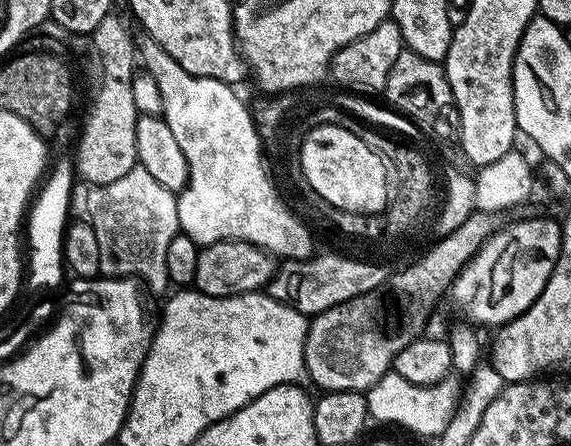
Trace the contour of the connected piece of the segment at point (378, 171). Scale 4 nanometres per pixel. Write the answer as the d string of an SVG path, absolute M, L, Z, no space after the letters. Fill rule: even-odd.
M327 123L315 125L306 132L296 156L302 163L303 176L308 187L315 190L323 204L353 214L376 214L385 212L390 187L386 184L387 164L364 141L357 131L349 131Z

